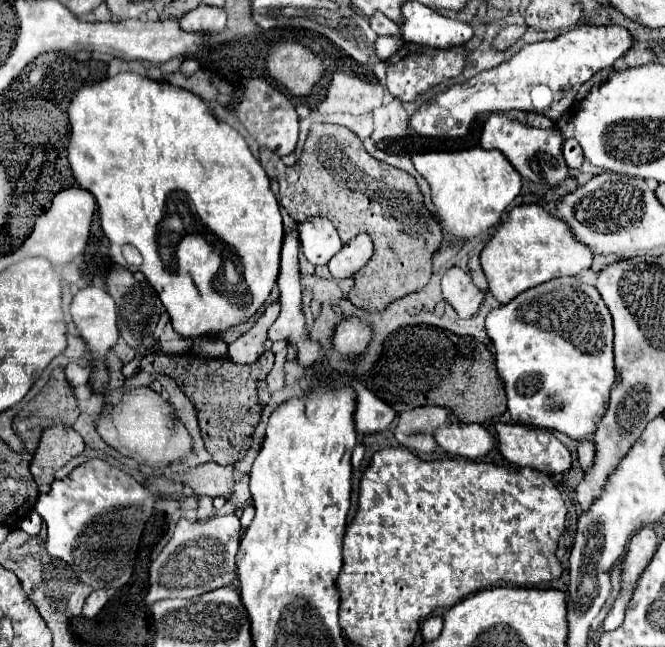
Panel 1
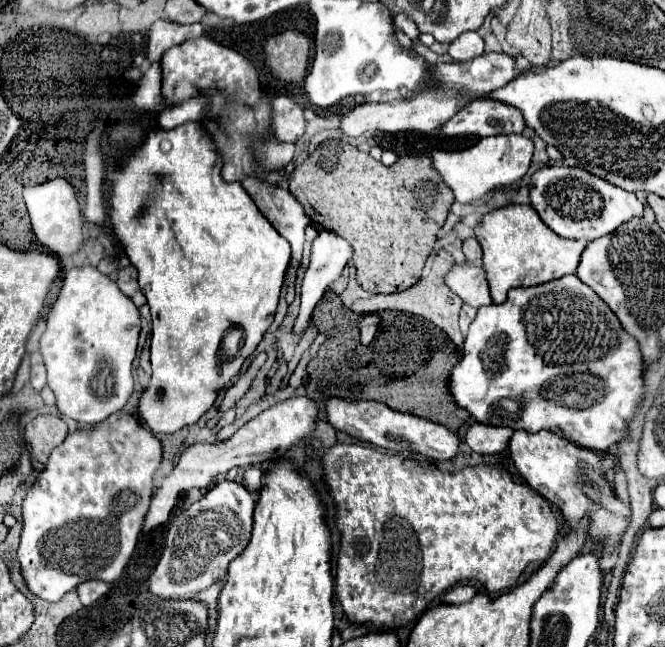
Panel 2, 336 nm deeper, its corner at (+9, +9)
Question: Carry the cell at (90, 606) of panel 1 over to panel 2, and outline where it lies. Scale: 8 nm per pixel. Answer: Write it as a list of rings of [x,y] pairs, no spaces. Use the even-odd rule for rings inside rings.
[[[92,579],[92,581],[84,581],[78,585],[78,597],[82,601],[84,607],[90,607],[92,603],[96,603],[100,597],[104,597],[110,591],[110,583],[100,581],[100,579]]]

